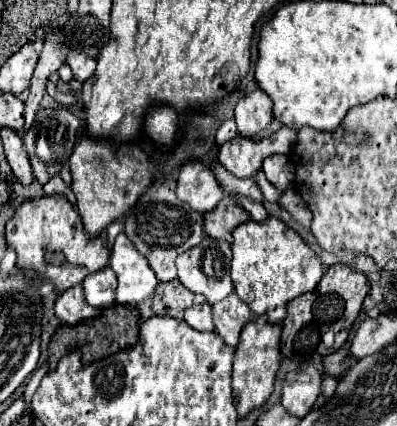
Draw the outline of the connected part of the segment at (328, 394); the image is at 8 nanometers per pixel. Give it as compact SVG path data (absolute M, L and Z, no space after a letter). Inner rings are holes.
M326 374L324 376L324 382L322 382L322 394L320 394L320 398L318 398L318 402L316 402L314 408L320 408L326 400L330 400L334 396L334 392L336 392L336 386L338 386L336 378L332 378L332 376Z

